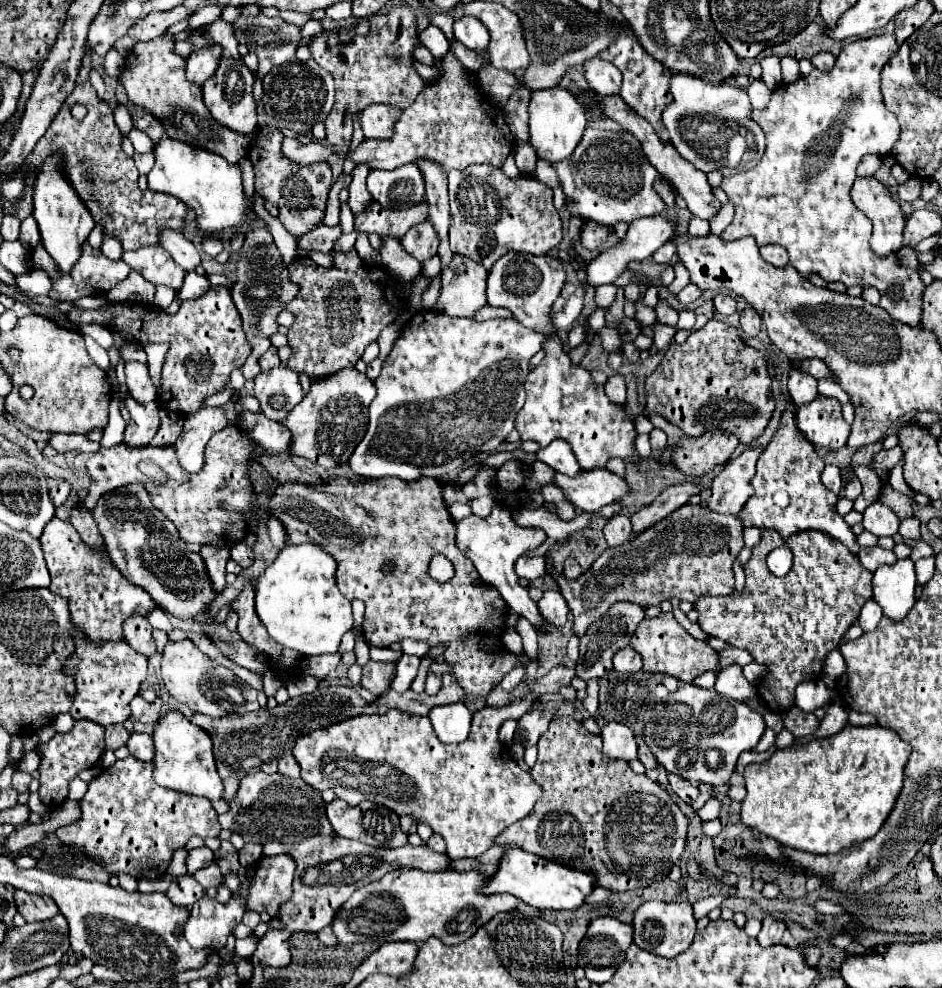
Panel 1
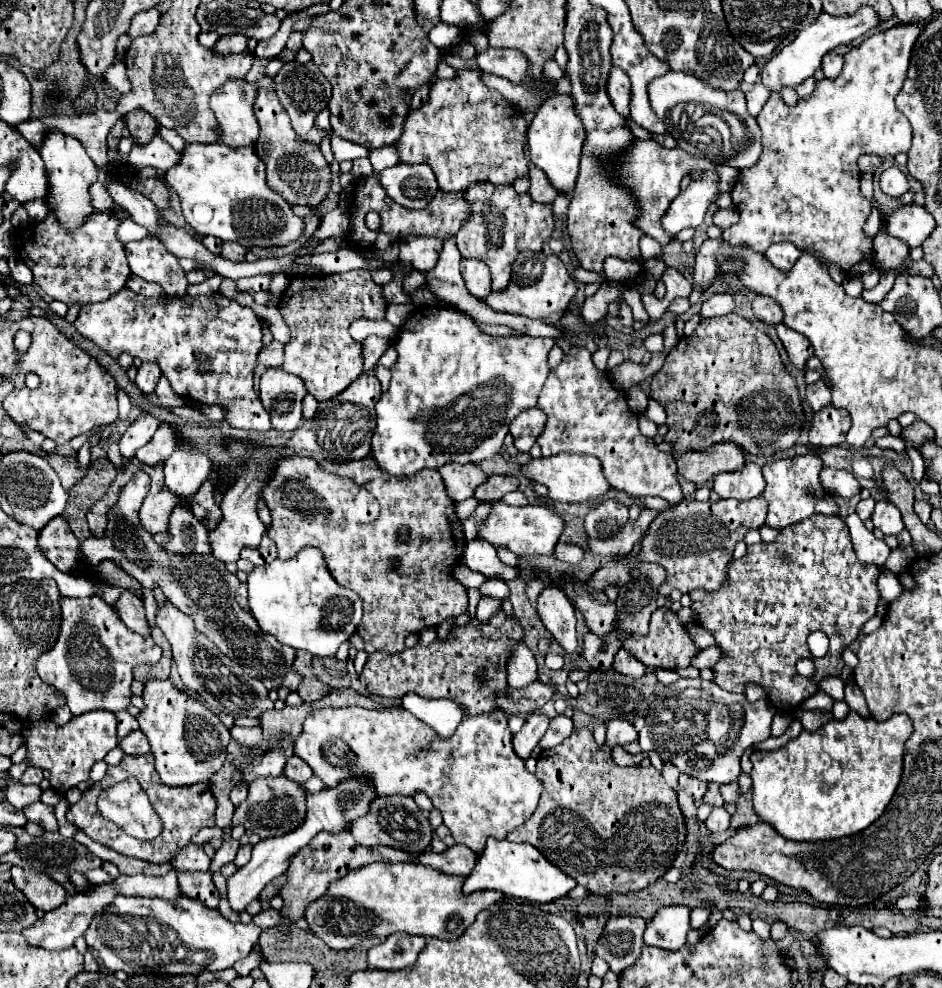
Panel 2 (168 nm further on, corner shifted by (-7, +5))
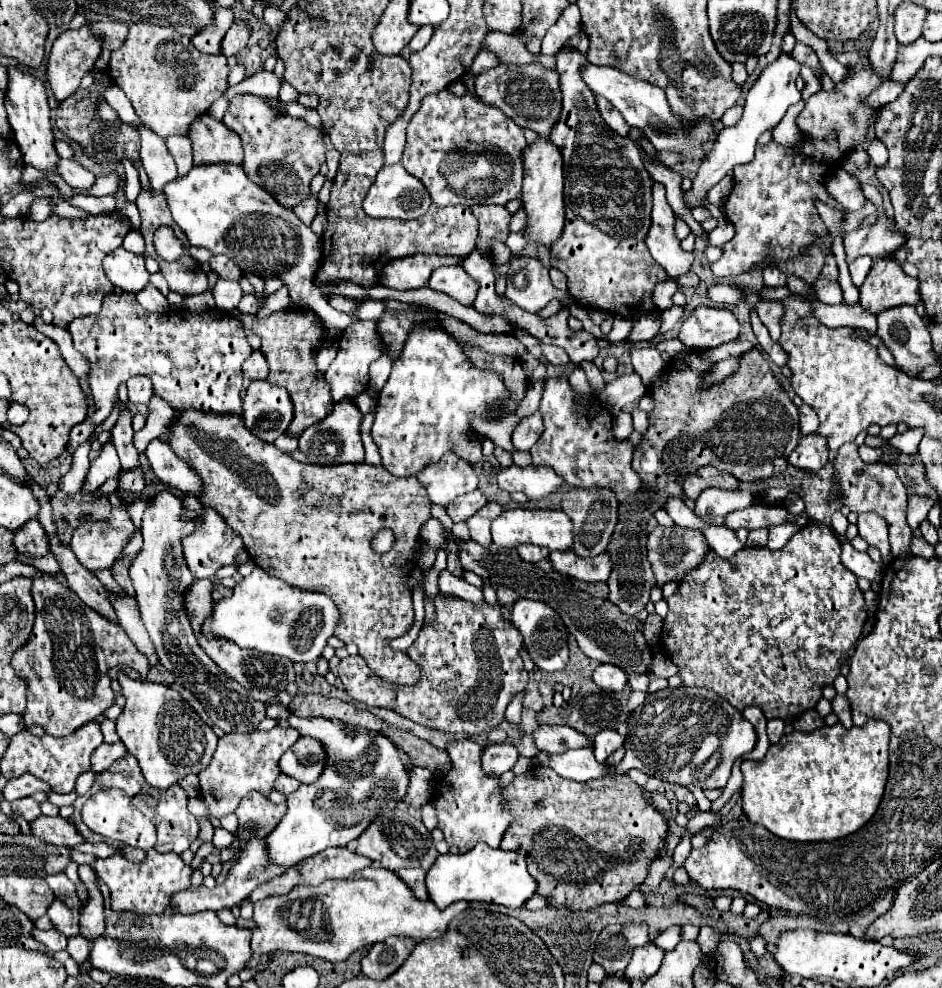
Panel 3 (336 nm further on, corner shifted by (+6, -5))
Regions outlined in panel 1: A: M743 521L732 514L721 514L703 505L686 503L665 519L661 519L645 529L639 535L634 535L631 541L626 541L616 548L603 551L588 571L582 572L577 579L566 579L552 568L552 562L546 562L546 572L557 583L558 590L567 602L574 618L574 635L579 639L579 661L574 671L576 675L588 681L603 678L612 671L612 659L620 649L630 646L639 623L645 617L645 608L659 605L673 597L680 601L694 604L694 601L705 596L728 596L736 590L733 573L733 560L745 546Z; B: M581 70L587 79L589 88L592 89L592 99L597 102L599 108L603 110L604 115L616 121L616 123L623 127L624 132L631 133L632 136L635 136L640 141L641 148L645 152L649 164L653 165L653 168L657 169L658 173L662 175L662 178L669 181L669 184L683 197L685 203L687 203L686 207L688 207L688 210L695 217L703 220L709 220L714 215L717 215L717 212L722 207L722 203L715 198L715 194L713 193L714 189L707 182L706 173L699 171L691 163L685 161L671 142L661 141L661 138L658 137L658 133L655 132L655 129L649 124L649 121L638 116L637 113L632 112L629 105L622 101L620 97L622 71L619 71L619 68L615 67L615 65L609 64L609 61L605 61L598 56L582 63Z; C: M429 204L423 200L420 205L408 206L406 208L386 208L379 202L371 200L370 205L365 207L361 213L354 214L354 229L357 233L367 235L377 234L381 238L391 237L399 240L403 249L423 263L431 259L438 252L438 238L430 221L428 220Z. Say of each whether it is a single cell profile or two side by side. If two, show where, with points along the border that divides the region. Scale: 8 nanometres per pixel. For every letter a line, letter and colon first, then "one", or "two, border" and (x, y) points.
A: two, border (644, 608), (640, 604), (629, 600), (617, 600), (585, 629), (580, 638)
B: two, border (593, 92), (601, 96), (619, 96)
C: two, border (427, 220), (422, 220), (415, 224), (400, 240)

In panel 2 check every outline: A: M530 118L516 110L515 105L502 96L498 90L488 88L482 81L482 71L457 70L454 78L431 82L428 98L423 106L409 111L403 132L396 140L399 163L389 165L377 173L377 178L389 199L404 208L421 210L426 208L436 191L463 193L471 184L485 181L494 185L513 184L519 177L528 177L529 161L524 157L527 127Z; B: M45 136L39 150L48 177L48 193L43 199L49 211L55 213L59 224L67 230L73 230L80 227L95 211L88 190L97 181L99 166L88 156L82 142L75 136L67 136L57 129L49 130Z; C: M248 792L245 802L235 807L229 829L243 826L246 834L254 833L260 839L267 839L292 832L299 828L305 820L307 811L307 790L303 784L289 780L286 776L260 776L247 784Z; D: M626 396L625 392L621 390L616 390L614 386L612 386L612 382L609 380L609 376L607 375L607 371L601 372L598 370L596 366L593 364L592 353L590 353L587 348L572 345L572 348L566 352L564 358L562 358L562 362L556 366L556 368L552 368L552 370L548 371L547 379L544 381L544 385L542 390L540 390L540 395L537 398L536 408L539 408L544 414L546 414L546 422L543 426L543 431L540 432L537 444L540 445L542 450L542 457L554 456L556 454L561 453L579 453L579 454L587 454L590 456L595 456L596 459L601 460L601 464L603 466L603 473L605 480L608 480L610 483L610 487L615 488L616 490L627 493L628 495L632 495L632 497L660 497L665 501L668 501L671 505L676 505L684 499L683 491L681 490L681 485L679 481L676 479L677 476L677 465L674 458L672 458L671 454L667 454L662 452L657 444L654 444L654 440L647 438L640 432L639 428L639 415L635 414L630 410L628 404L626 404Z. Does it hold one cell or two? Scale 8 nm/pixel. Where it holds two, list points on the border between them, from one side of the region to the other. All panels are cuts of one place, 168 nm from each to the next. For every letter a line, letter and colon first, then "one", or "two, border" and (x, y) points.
A: two, border (399, 163), (426, 163), (431, 168), (439, 189)
B: one
C: one
D: one

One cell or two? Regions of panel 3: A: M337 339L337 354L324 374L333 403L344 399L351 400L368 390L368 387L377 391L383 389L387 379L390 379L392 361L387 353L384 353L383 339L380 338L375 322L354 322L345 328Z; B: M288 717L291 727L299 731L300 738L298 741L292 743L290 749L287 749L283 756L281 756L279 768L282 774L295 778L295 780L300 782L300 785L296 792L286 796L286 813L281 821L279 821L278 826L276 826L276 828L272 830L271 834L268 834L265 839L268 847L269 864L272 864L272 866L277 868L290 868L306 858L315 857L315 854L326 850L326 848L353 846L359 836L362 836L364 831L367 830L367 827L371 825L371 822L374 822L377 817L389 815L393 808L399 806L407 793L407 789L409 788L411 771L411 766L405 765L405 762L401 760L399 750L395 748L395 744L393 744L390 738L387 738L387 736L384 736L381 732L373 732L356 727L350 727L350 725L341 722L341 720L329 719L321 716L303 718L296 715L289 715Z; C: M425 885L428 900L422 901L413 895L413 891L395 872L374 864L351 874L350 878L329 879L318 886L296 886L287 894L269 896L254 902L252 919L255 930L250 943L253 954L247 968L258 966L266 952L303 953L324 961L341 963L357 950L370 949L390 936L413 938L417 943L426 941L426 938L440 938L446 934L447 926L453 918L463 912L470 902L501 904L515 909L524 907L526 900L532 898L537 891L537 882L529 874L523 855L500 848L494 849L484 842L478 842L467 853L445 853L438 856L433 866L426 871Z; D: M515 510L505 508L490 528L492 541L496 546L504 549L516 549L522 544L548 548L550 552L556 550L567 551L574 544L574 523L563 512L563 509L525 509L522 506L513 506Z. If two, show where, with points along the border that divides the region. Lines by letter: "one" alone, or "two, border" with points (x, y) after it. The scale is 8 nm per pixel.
A: two, border (384, 353), (369, 366), (368, 386)
B: two, border (300, 737), (304, 735), (318, 740), (326, 756), (318, 777), (310, 783), (300, 783)
C: two, border (428, 899), (441, 909), (457, 900), (464, 900), (468, 903)
D: one

